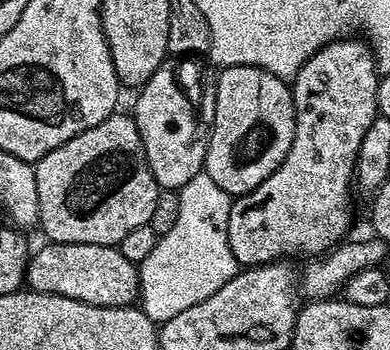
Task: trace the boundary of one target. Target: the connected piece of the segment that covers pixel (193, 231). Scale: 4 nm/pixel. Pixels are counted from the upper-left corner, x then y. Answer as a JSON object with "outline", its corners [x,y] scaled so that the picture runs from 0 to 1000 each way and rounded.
{"outline":[[[526,494],[492,506],[482,529],[472,529],[456,546],[462,574],[462,609],[451,617],[451,643],[431,654],[405,677],[405,697],[369,734],[369,746],[354,763],[354,837],[359,846],[359,874],[374,903],[400,929],[413,929],[451,906],[451,894],[472,894],[472,883],[485,883],[492,871],[513,871],[513,860],[544,849],[554,826],[574,826],[585,803],[610,783],[615,754],[605,734],[595,734],[595,711],[585,700],[585,609],[595,560],[574,551],[544,506]]]}

